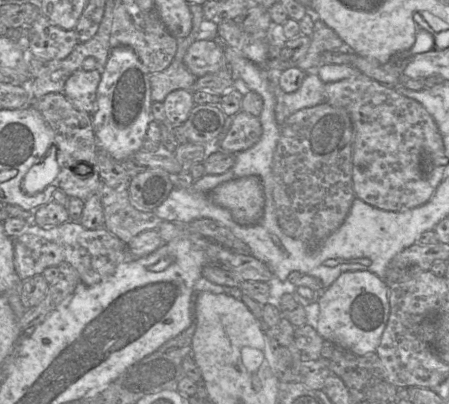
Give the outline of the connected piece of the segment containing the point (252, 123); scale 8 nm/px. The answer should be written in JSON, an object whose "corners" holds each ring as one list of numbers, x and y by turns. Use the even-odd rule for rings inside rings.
{"corners":[[243,110,233,116,232,125,221,142,227,154,236,154,253,147,262,136,260,117]]}

